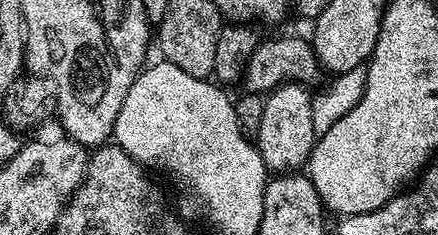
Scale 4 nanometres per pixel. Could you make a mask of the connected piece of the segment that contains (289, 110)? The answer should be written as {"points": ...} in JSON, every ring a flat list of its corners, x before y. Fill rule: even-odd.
{"points":[[283,83,275,90,268,92,263,121,255,133,257,152,263,157,266,168,273,173,293,173,304,168,309,162,313,144,317,142,315,125,311,121,313,95,302,84]]}

